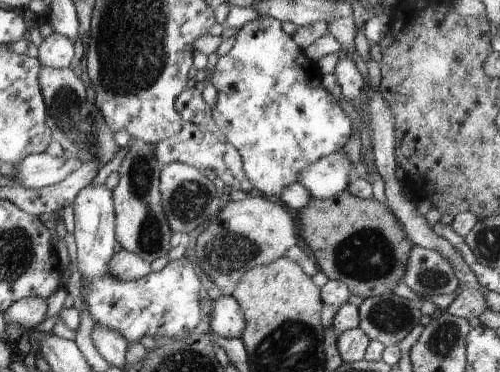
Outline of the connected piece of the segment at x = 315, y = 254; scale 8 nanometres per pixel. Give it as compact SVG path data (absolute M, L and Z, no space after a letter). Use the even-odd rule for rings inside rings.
M344 190L328 199L312 197L308 206L295 214L302 243L320 271L328 279L346 284L352 295L368 299L392 293L402 282L408 255L414 244L387 203L373 198L360 199Z

